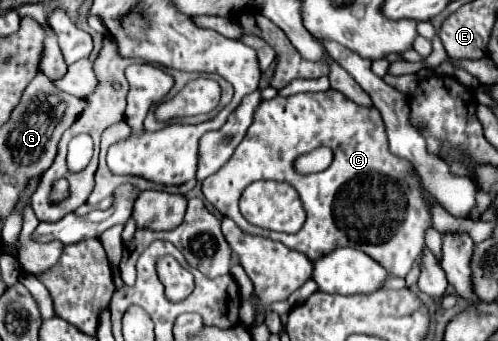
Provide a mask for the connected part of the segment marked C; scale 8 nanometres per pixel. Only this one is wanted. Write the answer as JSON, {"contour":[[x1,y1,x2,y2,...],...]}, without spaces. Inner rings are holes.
{"contour":[[336,90,296,94,288,98,276,96,272,100,264,100,258,112,254,114,254,124,248,128,244,140,240,142,232,158,226,162,222,170,218,170,214,176,202,182,202,192,216,210,220,210,224,216,230,216,246,234,258,234,270,240,278,240,288,248,306,254,310,260,318,260,340,246,350,246,366,252,370,258,382,264,392,276,402,276,402,278,410,272,412,262,424,250,424,236,426,230,432,226,430,204,422,190,416,168,412,166,412,162,390,154,386,136,382,132,380,112,374,106,366,108,354,104,352,100,348,100],[320,146,332,148,334,162,318,174,308,174,308,176,296,174,292,170,292,162,298,158,298,154,306,154],[250,180,280,180,294,186,306,208,306,222,302,230,296,234,280,234,248,224,238,210,238,200,242,190,250,184]]}

